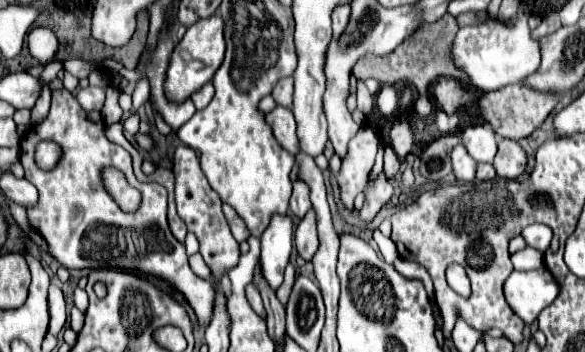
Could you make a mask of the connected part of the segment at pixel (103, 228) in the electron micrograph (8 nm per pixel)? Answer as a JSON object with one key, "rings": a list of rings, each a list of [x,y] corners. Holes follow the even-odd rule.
{"rings":[[[67,89],[53,91],[51,111],[49,111],[47,119],[43,123],[35,125],[27,133],[27,137],[21,141],[21,153],[23,153],[21,155],[21,165],[25,167],[25,179],[31,181],[39,189],[37,207],[27,211],[29,223],[45,237],[45,241],[49,243],[51,255],[59,263],[63,263],[67,269],[81,269],[81,265],[79,267],[69,267],[69,257],[89,257],[89,269],[119,269],[119,271],[127,271],[127,273],[133,273],[133,275],[141,275],[141,271],[143,271],[149,277],[165,281],[175,291],[183,293],[183,297],[187,299],[187,303],[195,311],[195,315],[199,319],[199,325],[205,329],[209,325],[211,317],[213,317],[215,291],[213,291],[209,281],[197,277],[191,271],[191,267],[187,263],[185,247],[177,239],[173,239],[173,235],[169,231],[169,225],[167,225],[167,191],[165,191],[165,187],[161,187],[159,183],[141,183],[141,181],[137,181],[137,177],[133,173],[133,167],[131,167],[131,155],[121,145],[115,145],[115,143],[107,141],[103,131],[105,131],[105,125],[103,125],[103,119],[101,119],[99,113],[91,113],[91,115],[85,113],[79,107],[77,99]],[[43,139],[51,139],[51,141],[55,141],[55,143],[59,143],[63,147],[63,159],[53,171],[41,171],[41,169],[37,169],[37,165],[33,161],[35,145],[39,141],[43,141]],[[103,167],[121,169],[127,175],[129,183],[135,185],[141,191],[143,201],[141,201],[141,207],[135,213],[123,213],[117,207],[117,203],[109,197],[109,193],[105,191],[105,187],[101,183],[101,177],[99,177],[99,171]],[[147,239],[163,239],[163,241],[153,245]]]}

